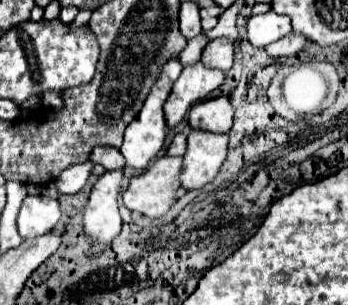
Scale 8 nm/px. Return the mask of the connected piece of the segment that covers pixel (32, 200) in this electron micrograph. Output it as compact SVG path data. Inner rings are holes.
M31 194L25 198L19 216L17 226L21 238L35 238L51 232L55 224L59 222L59 202L45 194Z

